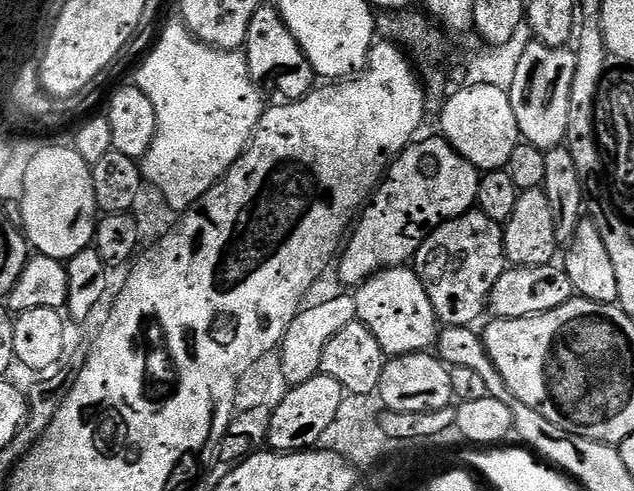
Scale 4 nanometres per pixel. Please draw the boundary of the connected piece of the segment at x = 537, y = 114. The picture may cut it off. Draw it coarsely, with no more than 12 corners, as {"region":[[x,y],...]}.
{"region":[[528,43],[509,95],[520,137],[569,130],[576,53]]}

